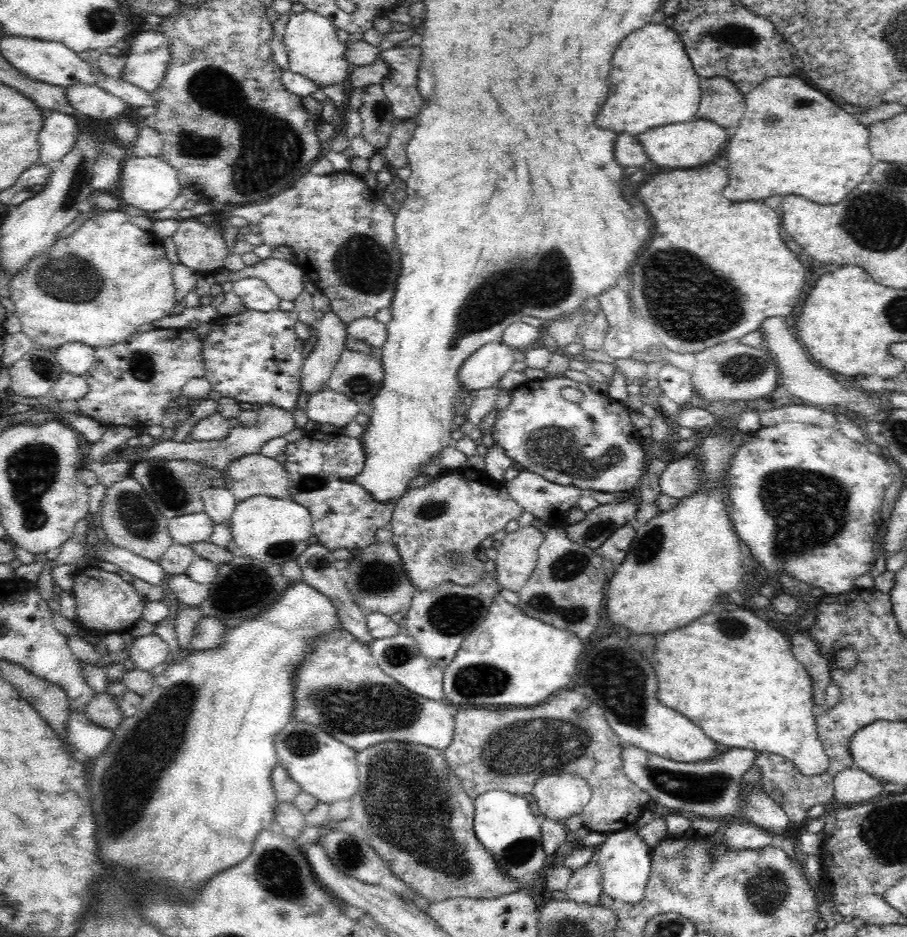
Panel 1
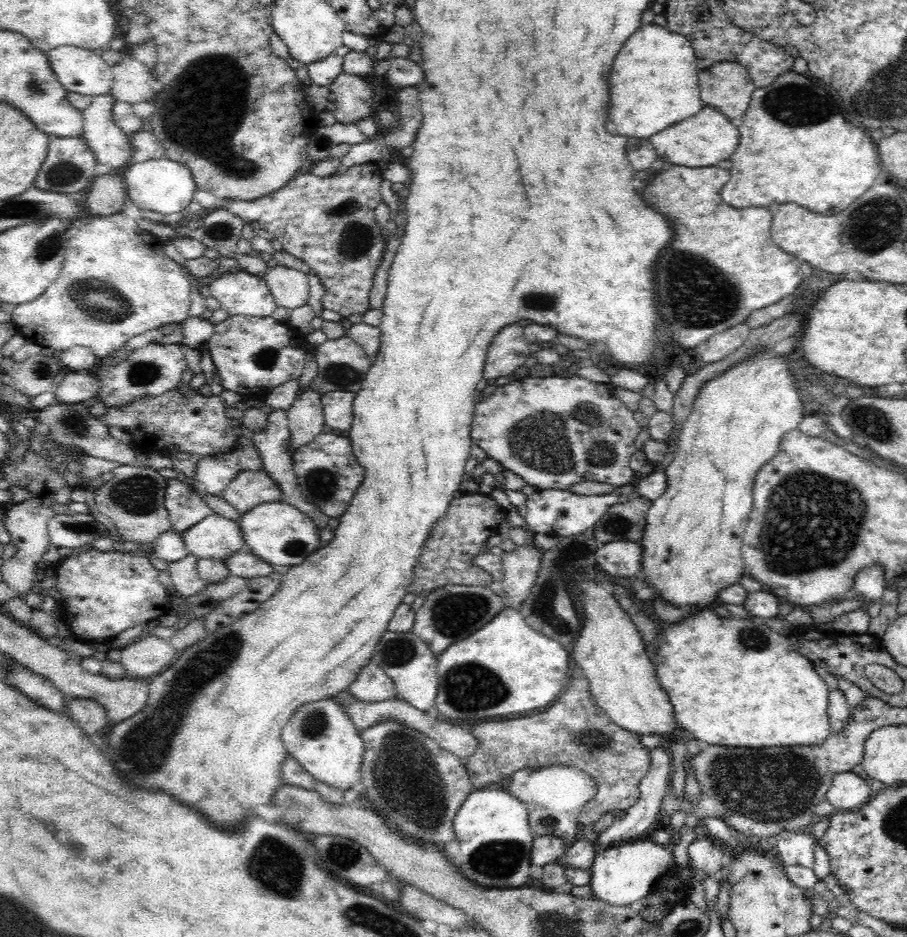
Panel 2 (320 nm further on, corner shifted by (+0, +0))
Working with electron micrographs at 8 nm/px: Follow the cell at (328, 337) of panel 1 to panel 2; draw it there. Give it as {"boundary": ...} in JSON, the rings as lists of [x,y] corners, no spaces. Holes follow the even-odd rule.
{"boundary":[[[310,385],[296,396],[296,400],[287,410],[289,434],[289,451],[294,454],[298,448],[310,444],[325,425],[323,404],[319,392],[312,390]]]}

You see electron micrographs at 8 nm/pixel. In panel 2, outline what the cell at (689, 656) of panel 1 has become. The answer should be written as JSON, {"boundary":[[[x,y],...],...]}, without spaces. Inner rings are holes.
{"boundary":[[[706,608],[683,620],[682,624],[675,623],[659,634],[653,662],[657,679],[674,707],[676,723],[701,745],[815,746],[830,737],[828,687],[814,663],[794,648],[792,637],[779,634],[763,623],[718,616]]]}

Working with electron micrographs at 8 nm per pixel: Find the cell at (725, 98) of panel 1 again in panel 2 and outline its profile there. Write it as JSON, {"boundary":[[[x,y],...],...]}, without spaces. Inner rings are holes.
{"boundary":[[[722,61],[699,71],[701,100],[718,108],[729,119],[740,120],[756,89],[748,70],[730,61]]]}

